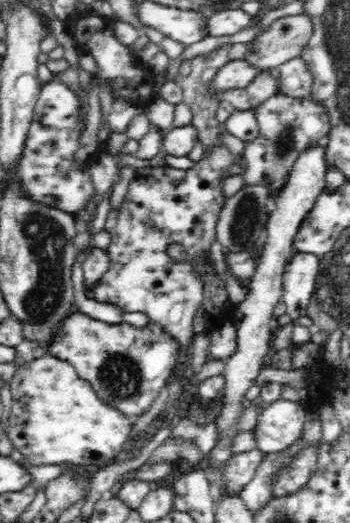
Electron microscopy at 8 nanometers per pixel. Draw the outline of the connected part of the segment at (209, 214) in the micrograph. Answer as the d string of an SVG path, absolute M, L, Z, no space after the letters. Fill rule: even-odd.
M218 129L218 133L216 133L216 137L214 137L214 141L212 141L212 143L203 143L204 148L202 151L202 157L200 161L196 161L190 169L172 169L171 166L147 166L135 171L133 180L129 185L129 194L126 195L124 205L122 205L118 211L118 217L116 217L116 227L112 232L110 232L111 243L106 251L109 264L108 270L102 277L100 283L93 288L94 299L96 301L99 301L100 303L116 304L125 312L142 311L146 313L149 319L153 319L156 323L161 323L174 336L174 338L178 338L178 340L180 340L180 344L182 344L182 347L188 345L190 340L194 337L194 314L196 313L198 307L203 303L206 287L208 287L208 285L212 285L212 281L214 281L216 277L219 277L217 274L218 269L215 270L215 266L210 260L210 247L215 240L215 226L218 221L220 211L224 208L226 202L226 195L224 195L224 181L228 179L228 169L236 163L234 153L226 147L226 143L224 143L224 139L222 139L220 135L221 134ZM174 242L181 244L187 249L187 261L173 262L167 255L167 246Z

